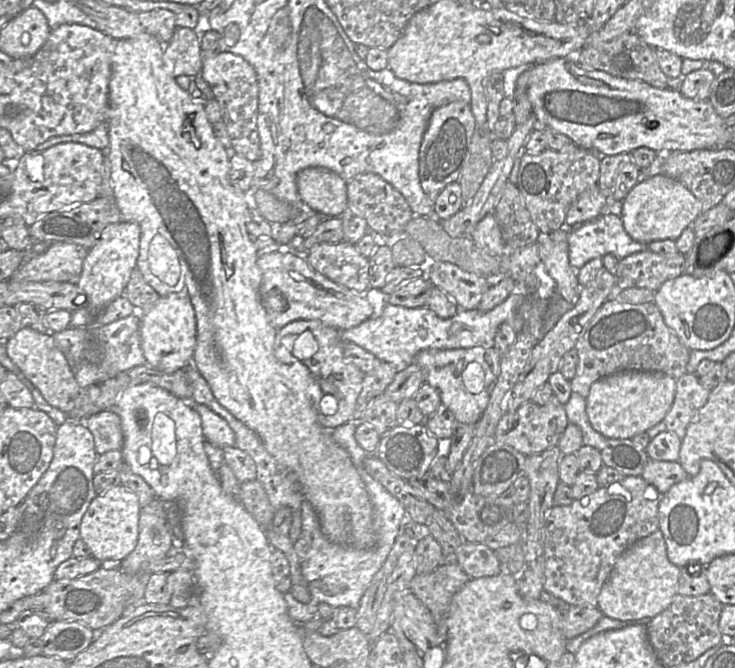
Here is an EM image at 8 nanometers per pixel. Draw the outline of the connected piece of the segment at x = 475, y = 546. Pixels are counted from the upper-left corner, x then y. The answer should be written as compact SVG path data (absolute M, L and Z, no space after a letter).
M463 542L456 550L453 560L470 579L501 574L501 564L495 552L483 543Z

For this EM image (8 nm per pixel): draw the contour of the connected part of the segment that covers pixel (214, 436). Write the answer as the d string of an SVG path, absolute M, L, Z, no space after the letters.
M190 404L200 415L206 442L222 449L236 446L235 433L222 417L203 404Z

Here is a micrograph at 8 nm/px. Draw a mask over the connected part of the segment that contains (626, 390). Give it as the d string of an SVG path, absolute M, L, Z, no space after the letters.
M623 370L594 382L586 398L593 429L608 439L632 439L663 421L676 392L673 376L658 371Z

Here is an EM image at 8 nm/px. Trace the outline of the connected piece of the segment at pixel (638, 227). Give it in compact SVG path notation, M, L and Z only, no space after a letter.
M656 175L639 181L622 200L621 218L629 236L645 245L656 240L676 241L684 229L691 227L701 212L701 203L680 181Z

